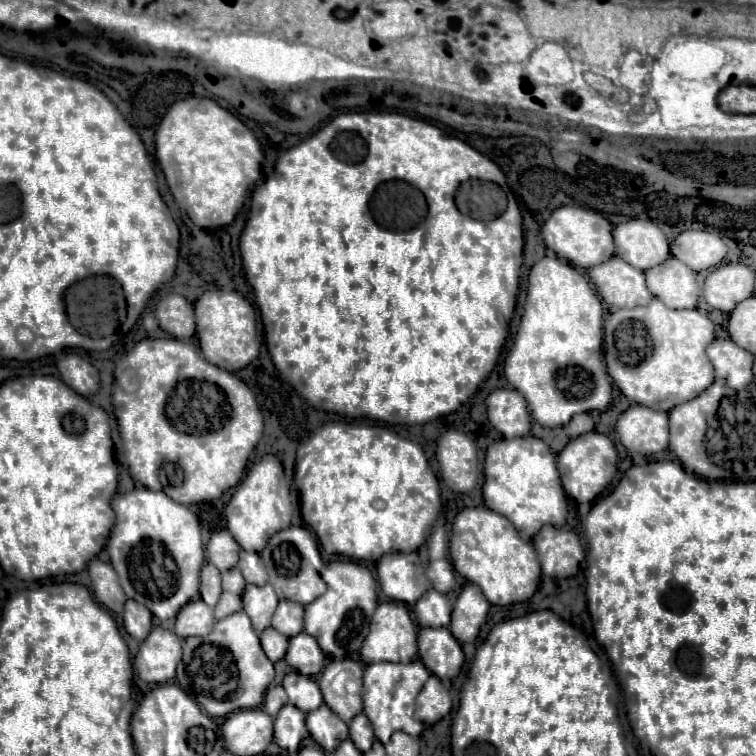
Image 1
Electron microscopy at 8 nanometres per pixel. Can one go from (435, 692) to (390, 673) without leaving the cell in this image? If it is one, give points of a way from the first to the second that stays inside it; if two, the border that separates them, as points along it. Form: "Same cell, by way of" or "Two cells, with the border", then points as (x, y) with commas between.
Two cells, with the border (426, 726), (424, 721), (421, 721), (415, 715), (415, 705), (416, 698), (420, 695), (421, 689), (431, 675)

